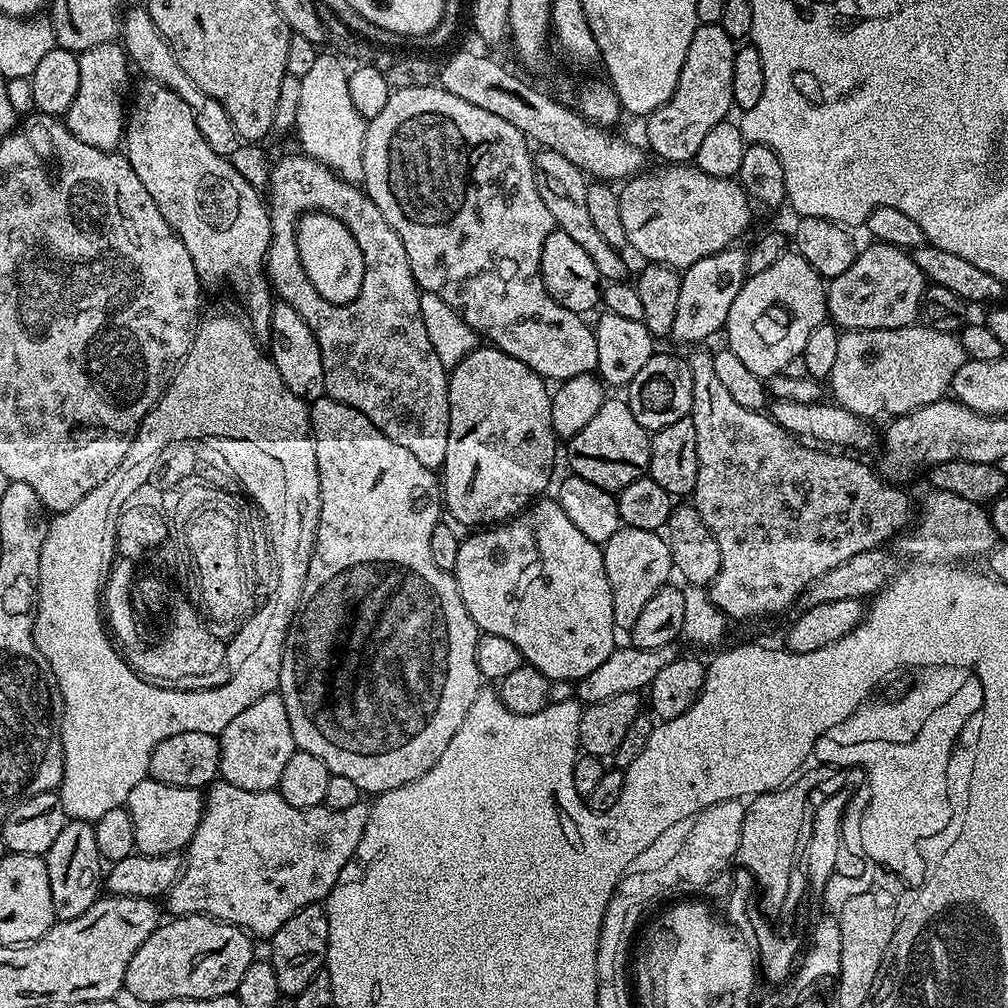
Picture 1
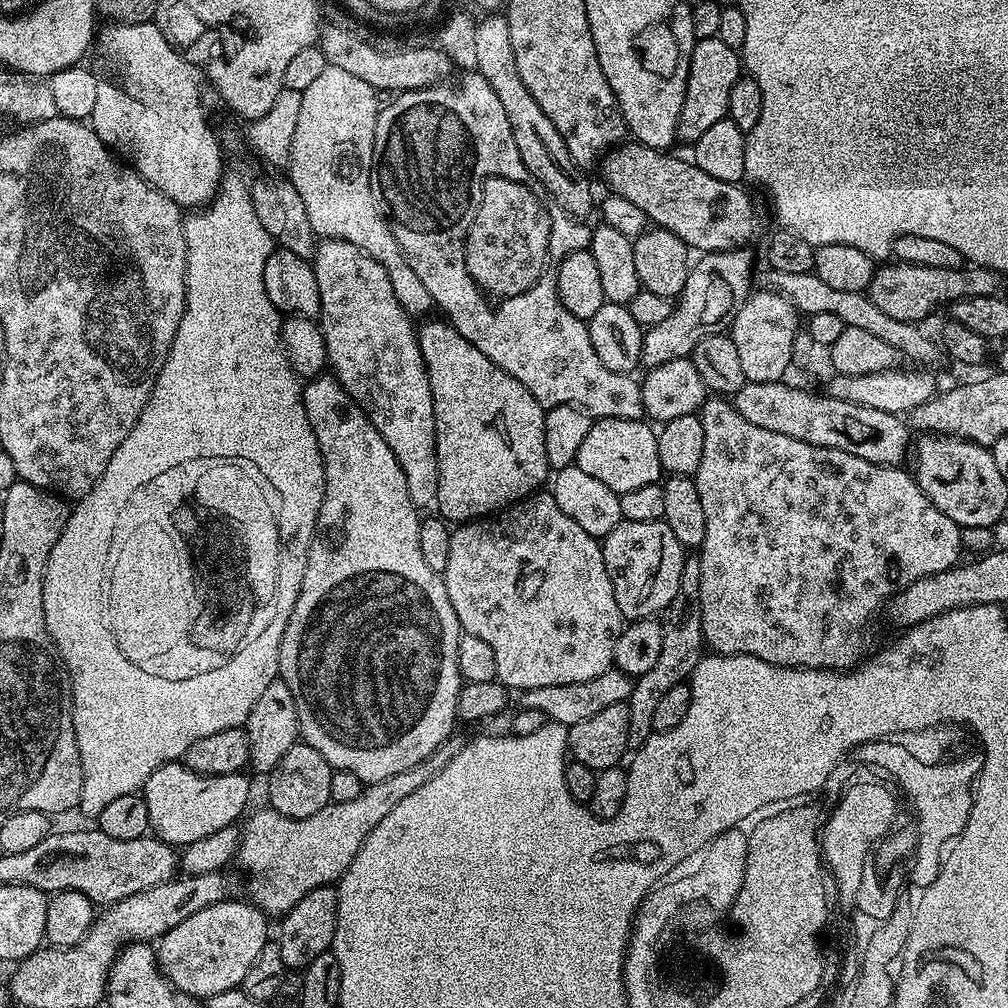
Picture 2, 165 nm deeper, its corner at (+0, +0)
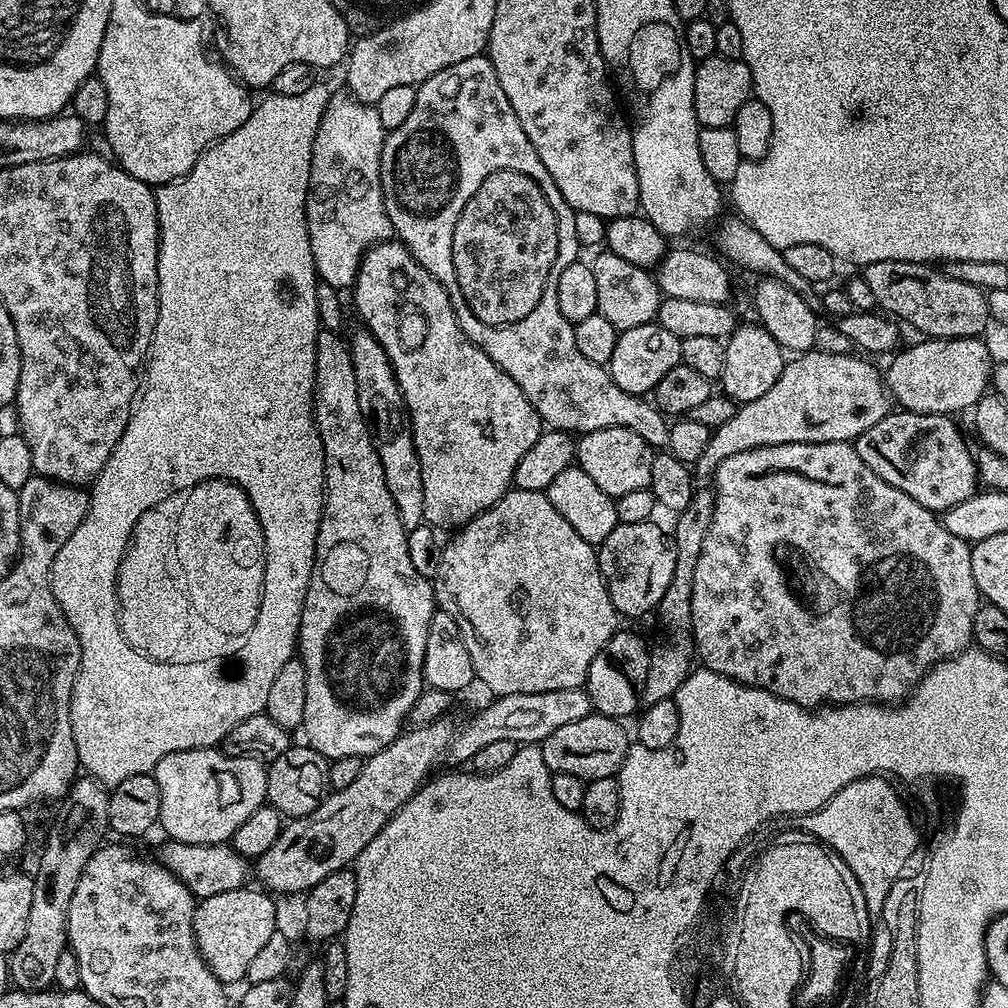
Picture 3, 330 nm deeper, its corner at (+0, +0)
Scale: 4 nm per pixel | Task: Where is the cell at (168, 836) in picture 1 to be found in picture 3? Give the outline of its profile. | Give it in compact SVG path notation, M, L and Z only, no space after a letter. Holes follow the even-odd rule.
M198 746L194 750L182 750L174 754L166 754L166 758L162 758L162 762L158 762L155 770L155 778L158 782L158 790L162 794L162 810L160 811L159 827L164 828L164 836L177 840L178 842L190 842L191 844L223 844L231 841L232 835L238 830L238 826L242 826L242 822L246 822L246 818L250 818L250 814L254 814L254 810L258 810L260 805L265 803L268 795L268 774L265 765L261 761L250 758L249 756L227 756L223 750L216 746Z

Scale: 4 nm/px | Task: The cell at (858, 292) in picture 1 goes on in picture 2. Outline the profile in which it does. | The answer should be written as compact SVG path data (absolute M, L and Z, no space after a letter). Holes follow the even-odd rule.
M884 262L872 273L866 295L882 310L882 314L904 323L923 322L935 308L951 306L964 298L994 296L1001 291L1005 277L992 268L965 266L954 270L934 270L932 266L914 266L899 262ZM892 263L892 264L888 264Z

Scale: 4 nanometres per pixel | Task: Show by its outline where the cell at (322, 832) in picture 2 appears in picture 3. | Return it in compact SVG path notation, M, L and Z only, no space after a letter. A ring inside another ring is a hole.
M584 688L570 690L550 690L538 694L510 694L489 699L489 704L465 726L457 731L448 744L446 760L452 766L467 765L485 748L489 742L514 742L518 746L536 746L554 730L566 726L570 722L578 722L578 718L593 715L594 709L587 691Z

